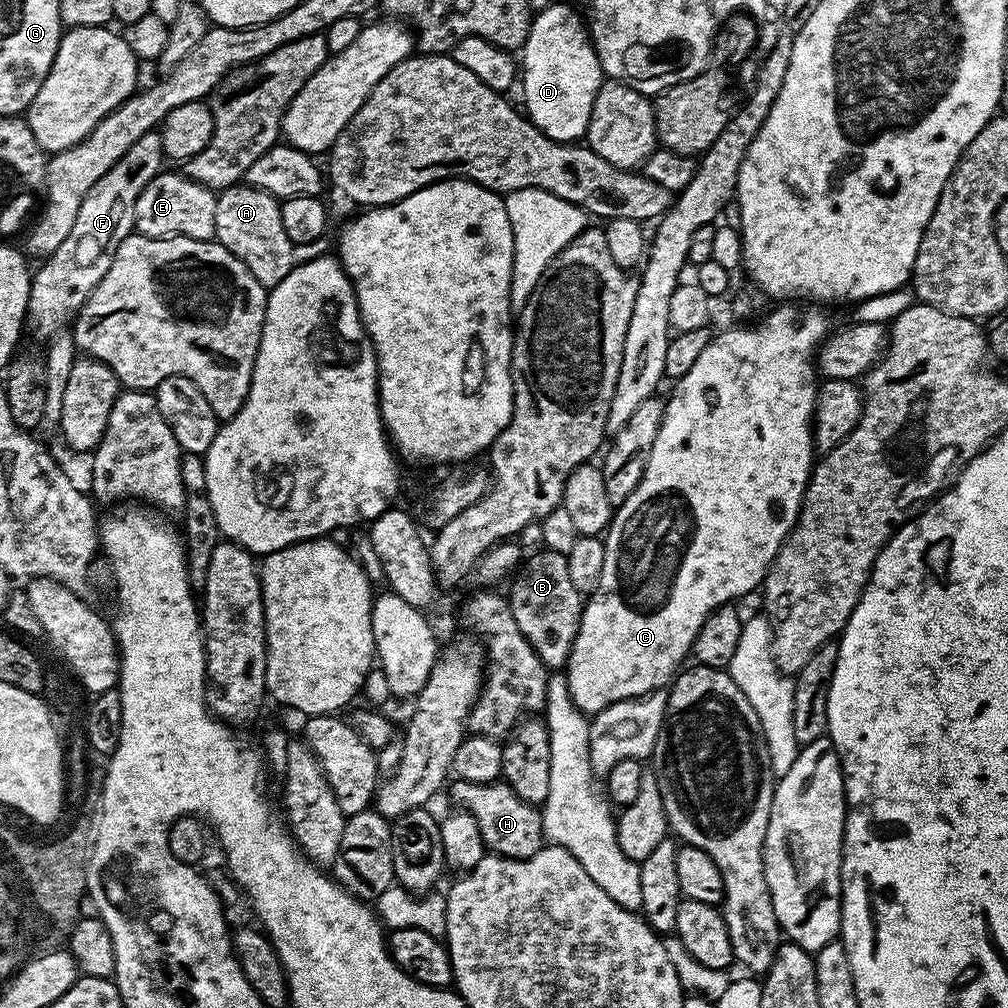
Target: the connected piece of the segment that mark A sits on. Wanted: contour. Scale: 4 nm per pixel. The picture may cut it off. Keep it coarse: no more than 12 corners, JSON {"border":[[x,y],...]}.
{"border":[[247,182],[216,198],[215,239],[265,290],[294,267],[281,201]]}

